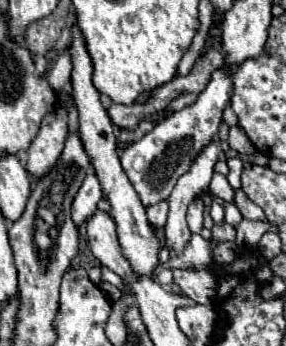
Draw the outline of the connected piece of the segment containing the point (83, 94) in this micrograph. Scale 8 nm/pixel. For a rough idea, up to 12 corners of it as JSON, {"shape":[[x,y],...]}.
{"shape":[[73,26],[79,136],[135,276],[153,278],[161,240],[115,150],[113,122]]}

